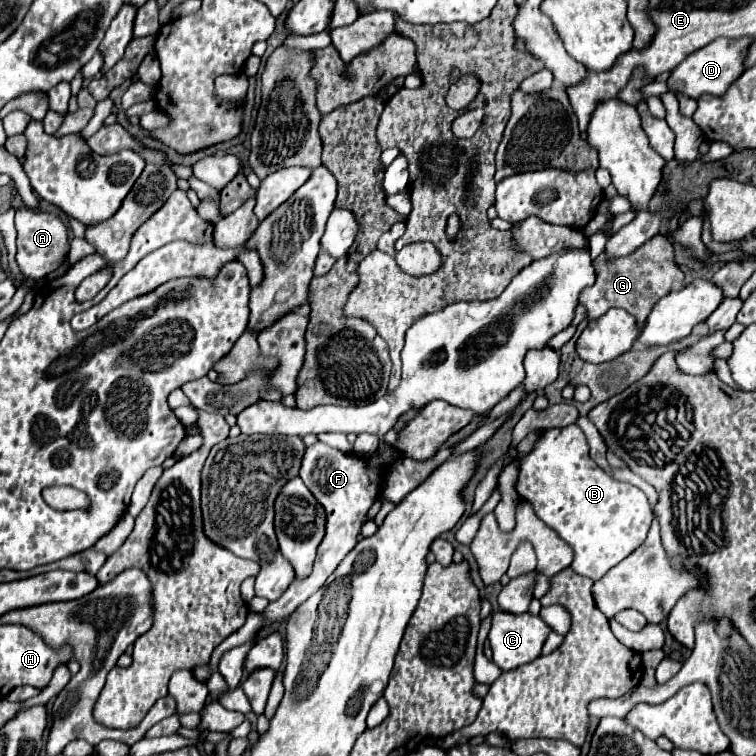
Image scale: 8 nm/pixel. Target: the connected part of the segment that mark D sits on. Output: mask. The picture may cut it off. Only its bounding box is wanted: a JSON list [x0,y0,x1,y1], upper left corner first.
[669,39,751,99]

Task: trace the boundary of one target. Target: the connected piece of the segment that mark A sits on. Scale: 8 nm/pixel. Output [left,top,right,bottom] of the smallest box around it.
[15,207,69,281]

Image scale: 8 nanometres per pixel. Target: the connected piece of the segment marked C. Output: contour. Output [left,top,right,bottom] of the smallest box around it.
[489,611,549,671]

